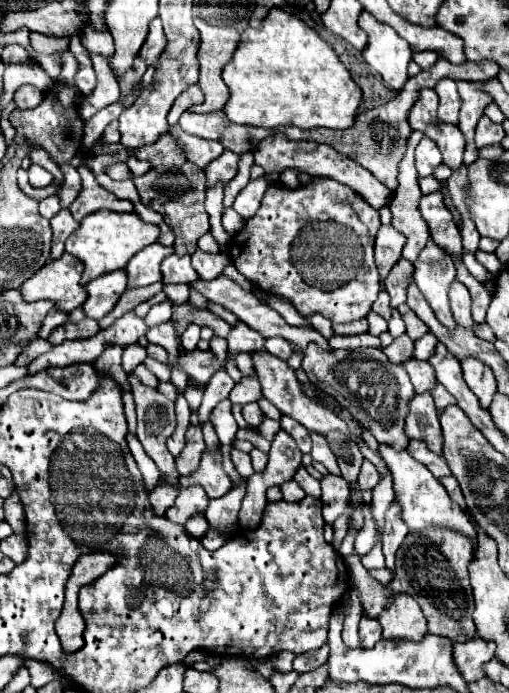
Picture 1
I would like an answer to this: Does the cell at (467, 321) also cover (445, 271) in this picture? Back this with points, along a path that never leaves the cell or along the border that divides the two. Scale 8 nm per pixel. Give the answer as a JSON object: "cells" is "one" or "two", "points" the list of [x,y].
{"cells":"two","points":[[456,280],[451,284],[451,287],[449,288],[450,309],[453,313],[453,318],[455,319],[456,325]]}

